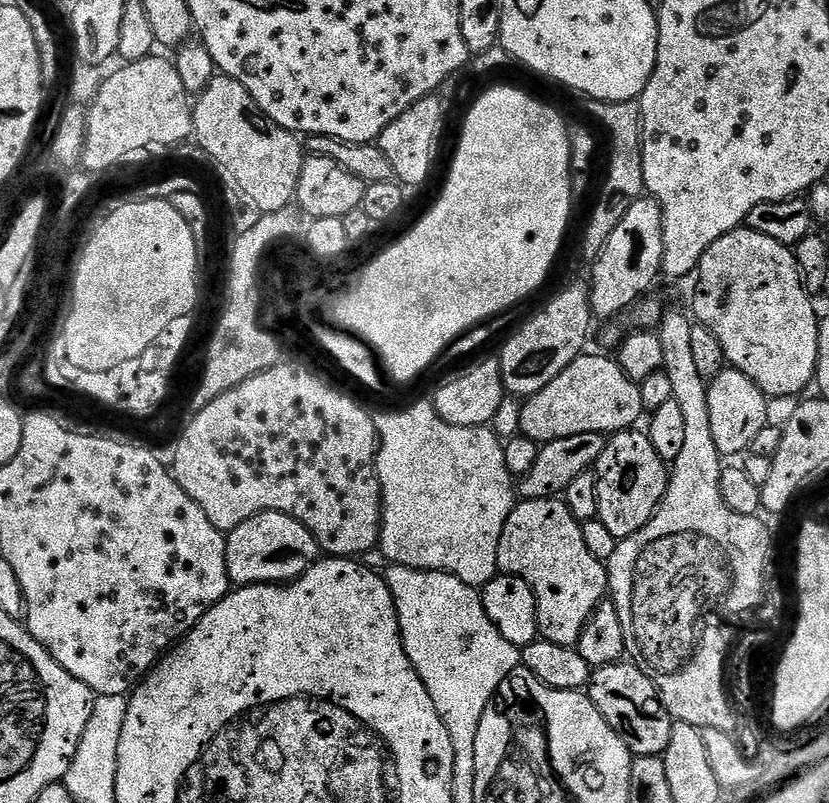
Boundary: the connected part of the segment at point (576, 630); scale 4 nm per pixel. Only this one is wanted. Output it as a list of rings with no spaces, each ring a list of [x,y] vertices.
[[[560,498],[521,499],[517,503],[510,518],[506,518],[506,526],[498,542],[496,567],[505,576],[521,576],[532,587],[538,606],[540,636],[567,648],[579,645],[580,635],[584,627],[588,625],[589,618],[594,615],[599,604],[605,603],[610,592],[605,561],[594,558],[594,554],[586,550],[581,521],[576,520],[574,514],[570,514],[567,504]]]

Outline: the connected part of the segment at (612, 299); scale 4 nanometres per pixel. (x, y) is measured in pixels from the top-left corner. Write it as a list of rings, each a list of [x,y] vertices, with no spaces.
[[[641,198],[636,200],[631,206],[630,210],[626,210],[626,214],[622,218],[622,222],[618,222],[618,226],[614,226],[614,234],[610,234],[610,238],[606,242],[606,246],[600,251],[599,258],[591,265],[592,268],[592,284],[590,283],[590,291],[592,293],[592,310],[597,317],[612,316],[608,318],[616,318],[619,312],[627,313],[641,298],[647,297],[648,292],[652,288],[652,283],[656,279],[661,279],[662,276],[662,254],[664,253],[664,211],[660,209],[660,203],[651,198]]]

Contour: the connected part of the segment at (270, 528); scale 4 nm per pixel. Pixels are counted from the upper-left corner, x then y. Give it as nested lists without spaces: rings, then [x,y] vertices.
[[[263,512],[238,526],[226,536],[226,570],[233,585],[286,584],[316,563],[321,555],[320,544],[290,514]]]

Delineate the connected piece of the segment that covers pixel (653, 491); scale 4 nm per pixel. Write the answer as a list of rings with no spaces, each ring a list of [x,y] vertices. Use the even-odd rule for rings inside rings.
[[[629,430],[611,433],[607,437],[602,454],[596,460],[594,471],[598,482],[598,519],[604,523],[606,530],[626,537],[645,528],[664,501],[670,475],[665,460],[658,454],[658,450],[654,450],[647,431]]]

